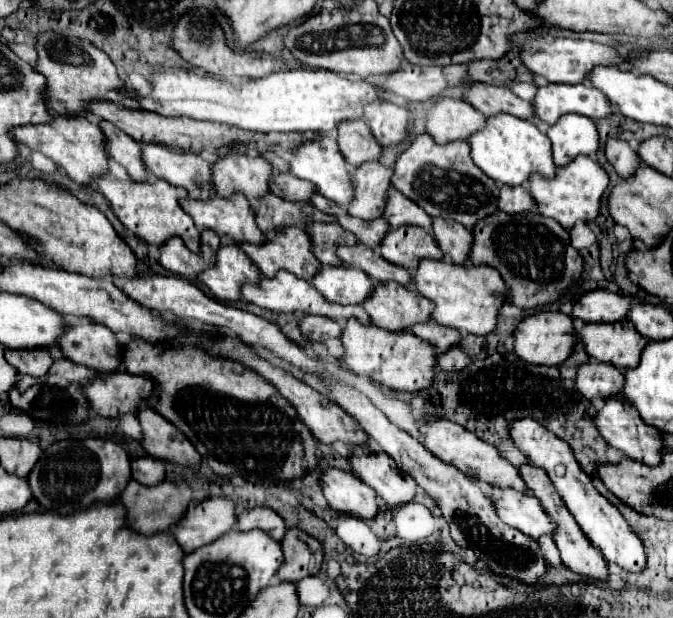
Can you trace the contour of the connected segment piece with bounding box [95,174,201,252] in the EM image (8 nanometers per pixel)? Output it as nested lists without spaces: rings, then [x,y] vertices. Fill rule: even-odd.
[[[111,174],[103,178],[95,178],[97,188],[103,192],[103,196],[109,200],[115,216],[123,222],[125,228],[129,228],[133,234],[137,234],[141,240],[147,244],[161,246],[169,238],[179,236],[191,252],[199,252],[199,238],[201,232],[195,228],[191,216],[183,212],[181,200],[185,200],[189,194],[185,188],[177,188],[167,184],[165,180],[155,180],[155,182],[121,182],[115,180]]]

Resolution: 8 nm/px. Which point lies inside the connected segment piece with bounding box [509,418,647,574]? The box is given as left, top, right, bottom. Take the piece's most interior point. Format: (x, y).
(602, 523)

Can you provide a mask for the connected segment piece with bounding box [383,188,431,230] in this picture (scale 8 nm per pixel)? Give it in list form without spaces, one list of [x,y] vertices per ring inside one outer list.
[[[393,188],[389,190],[383,218],[389,220],[391,228],[409,224],[409,226],[419,226],[419,228],[431,230],[431,216],[421,206],[417,206],[413,200],[403,196],[401,192],[395,192]]]

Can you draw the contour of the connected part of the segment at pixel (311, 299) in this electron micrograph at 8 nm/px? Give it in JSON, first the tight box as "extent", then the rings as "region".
{"extent":[241,272,369,324],"region":[[[279,272],[275,278],[261,278],[257,284],[245,284],[241,290],[241,300],[253,302],[261,308],[273,310],[273,312],[295,312],[295,314],[321,314],[329,318],[359,318],[359,322],[369,324],[369,316],[361,306],[341,306],[327,302],[307,280],[301,280],[289,272]]]}

